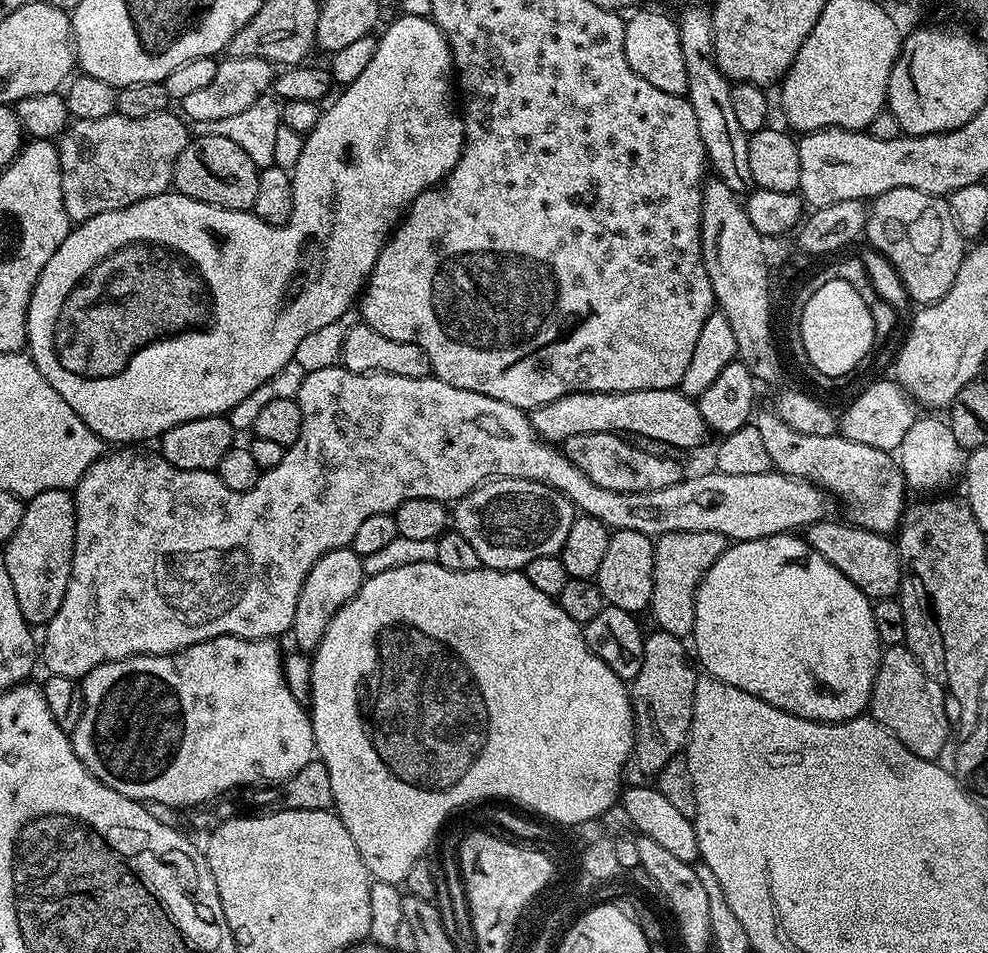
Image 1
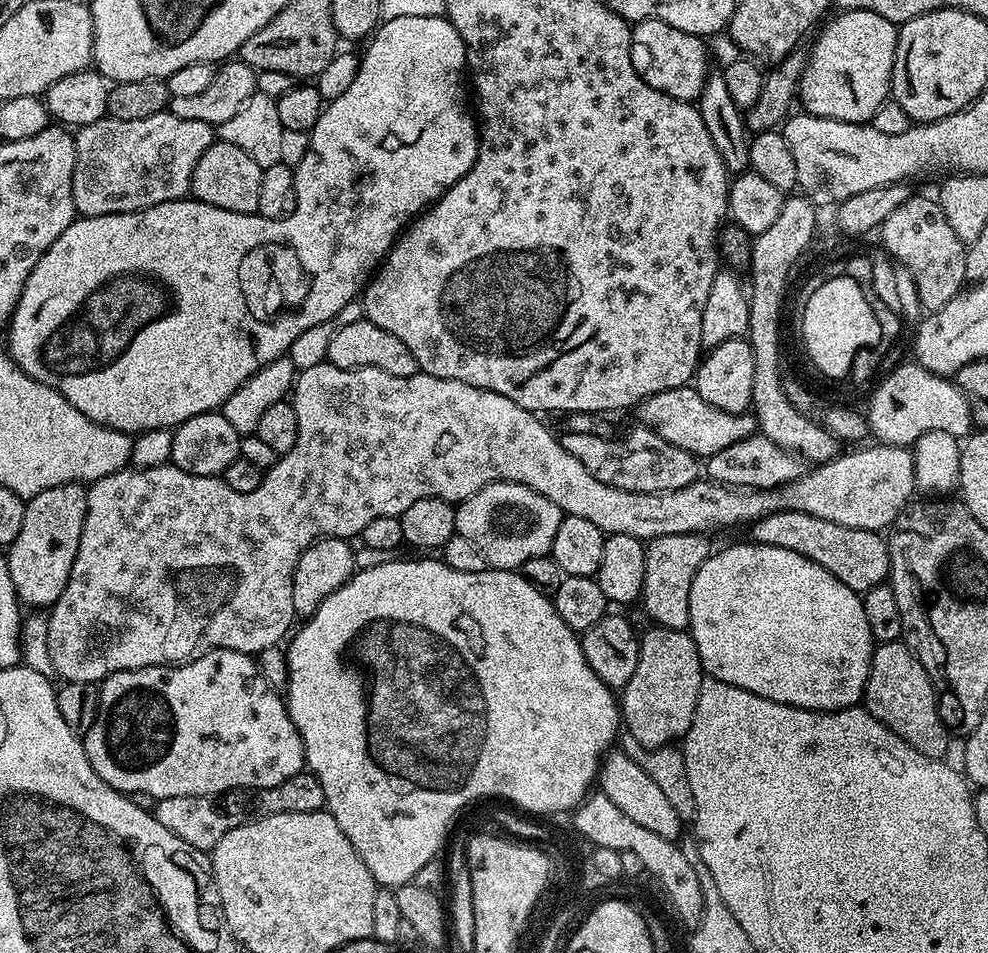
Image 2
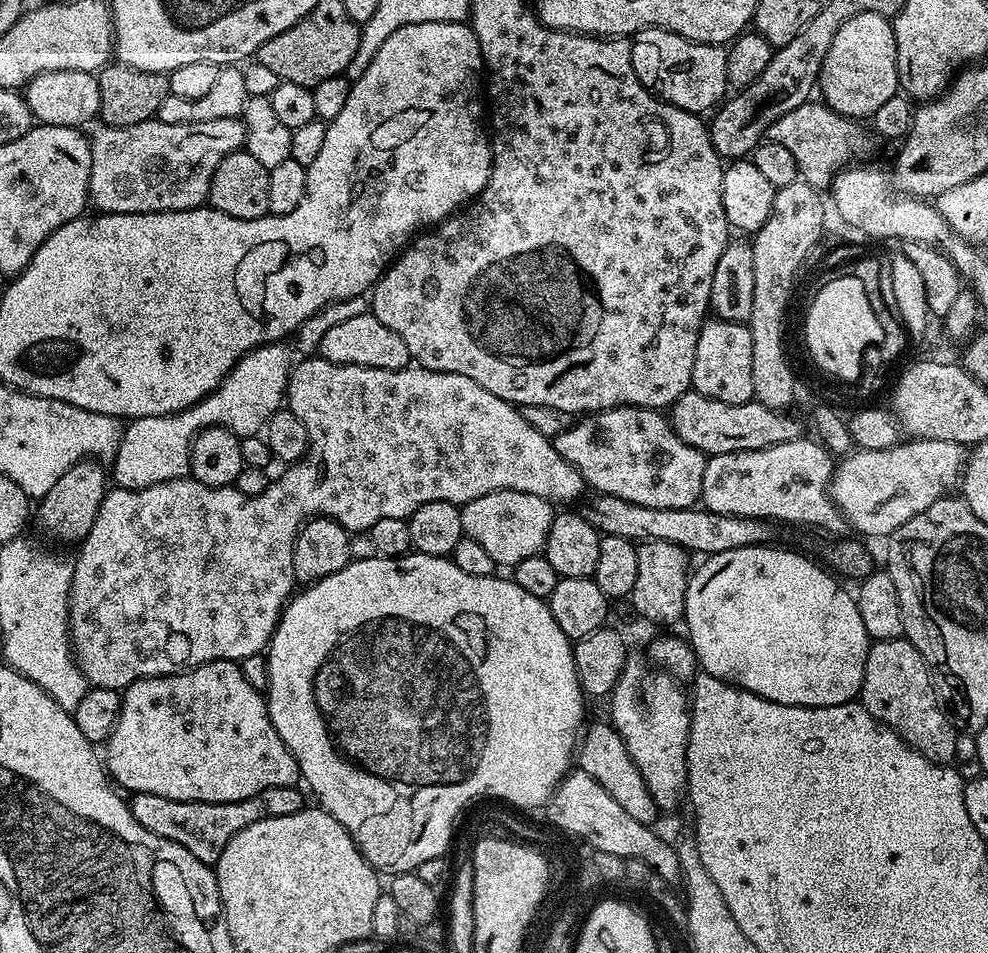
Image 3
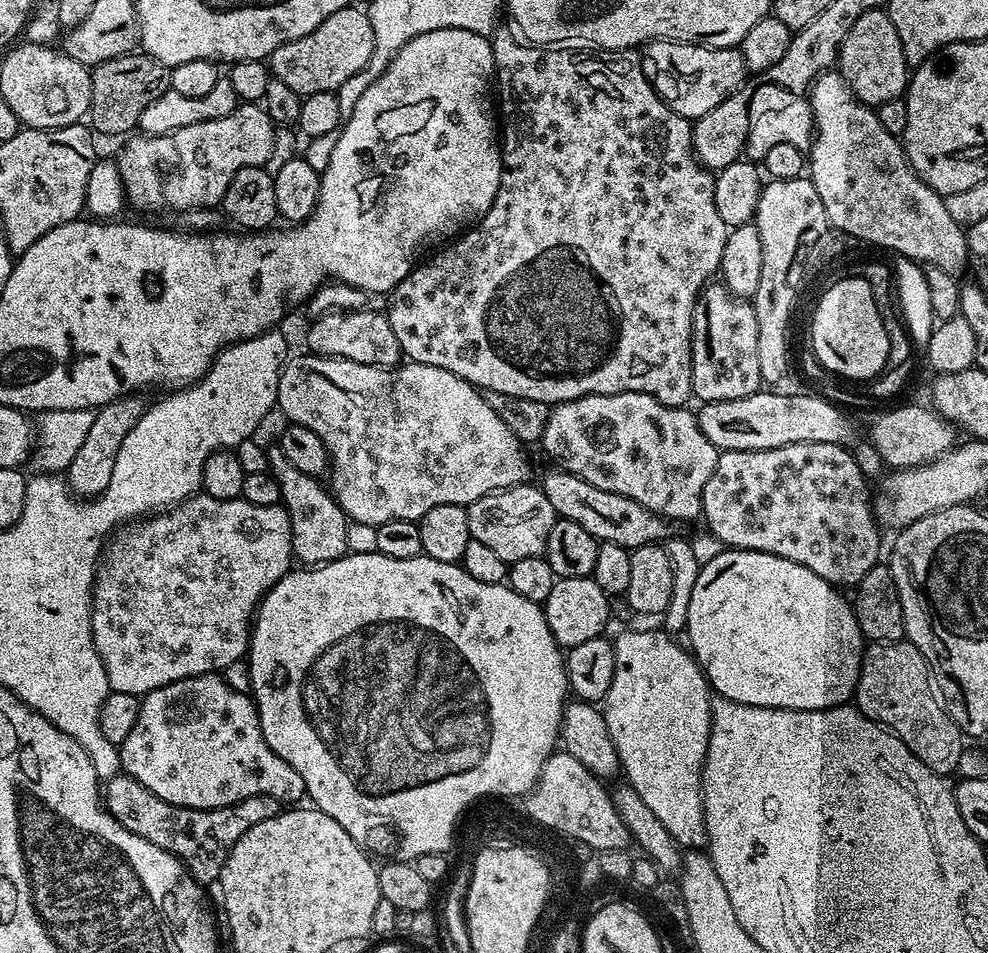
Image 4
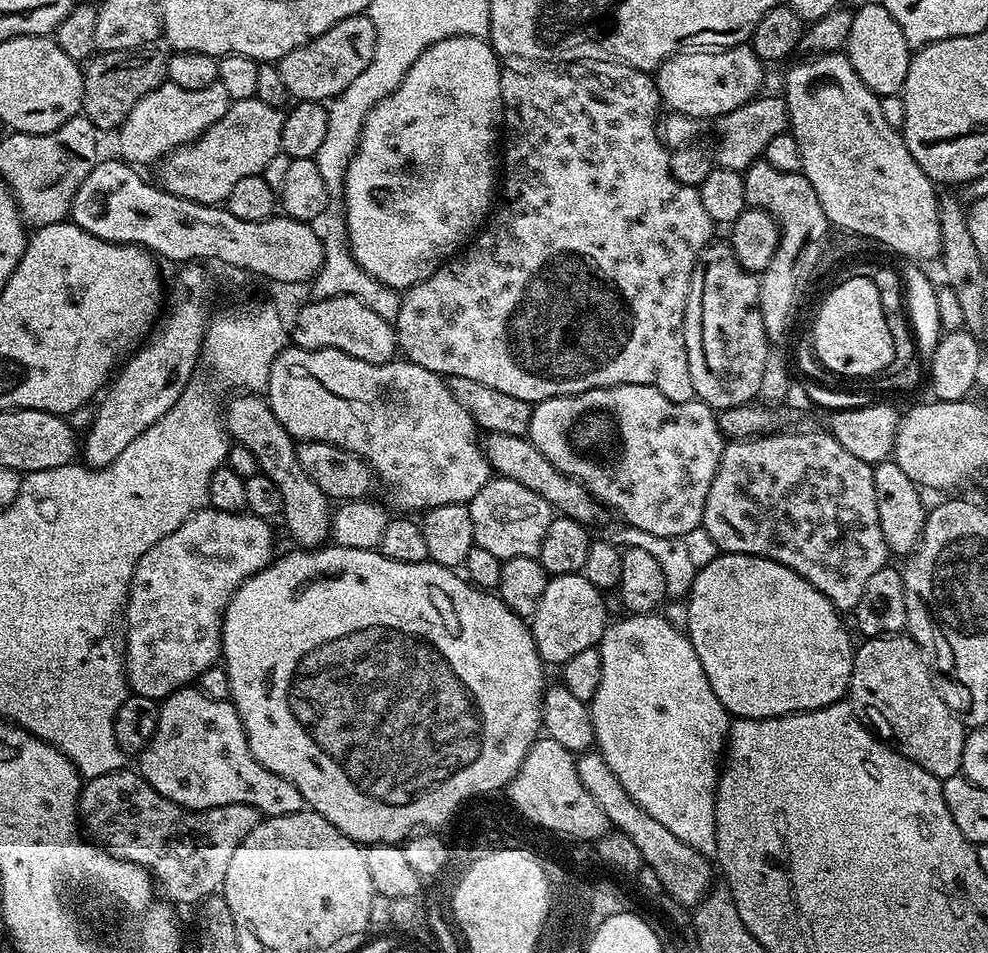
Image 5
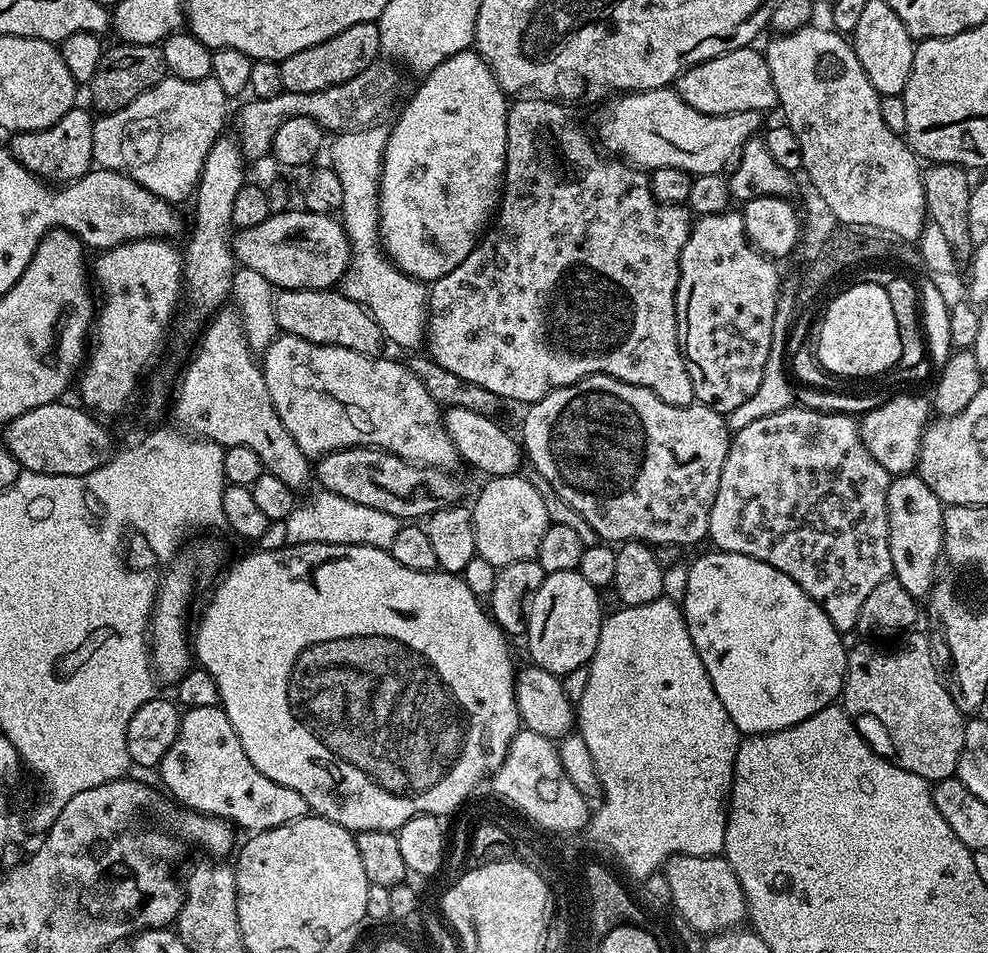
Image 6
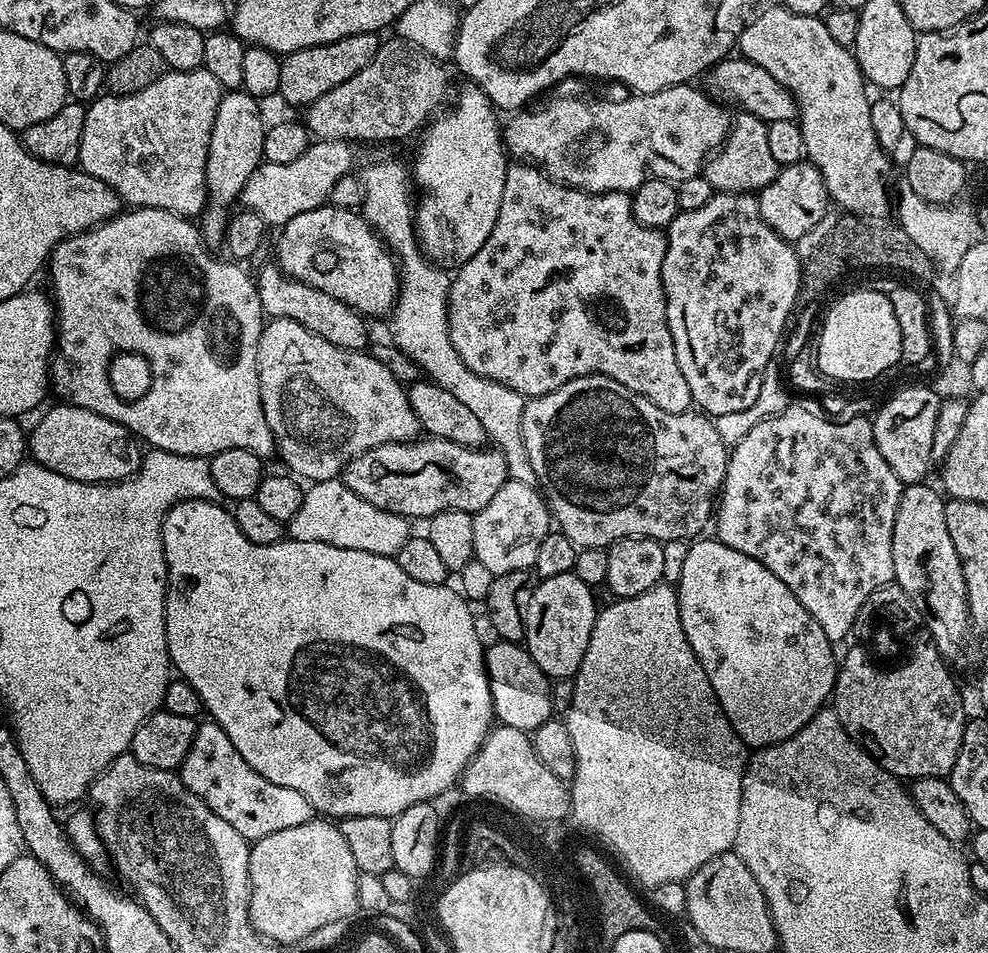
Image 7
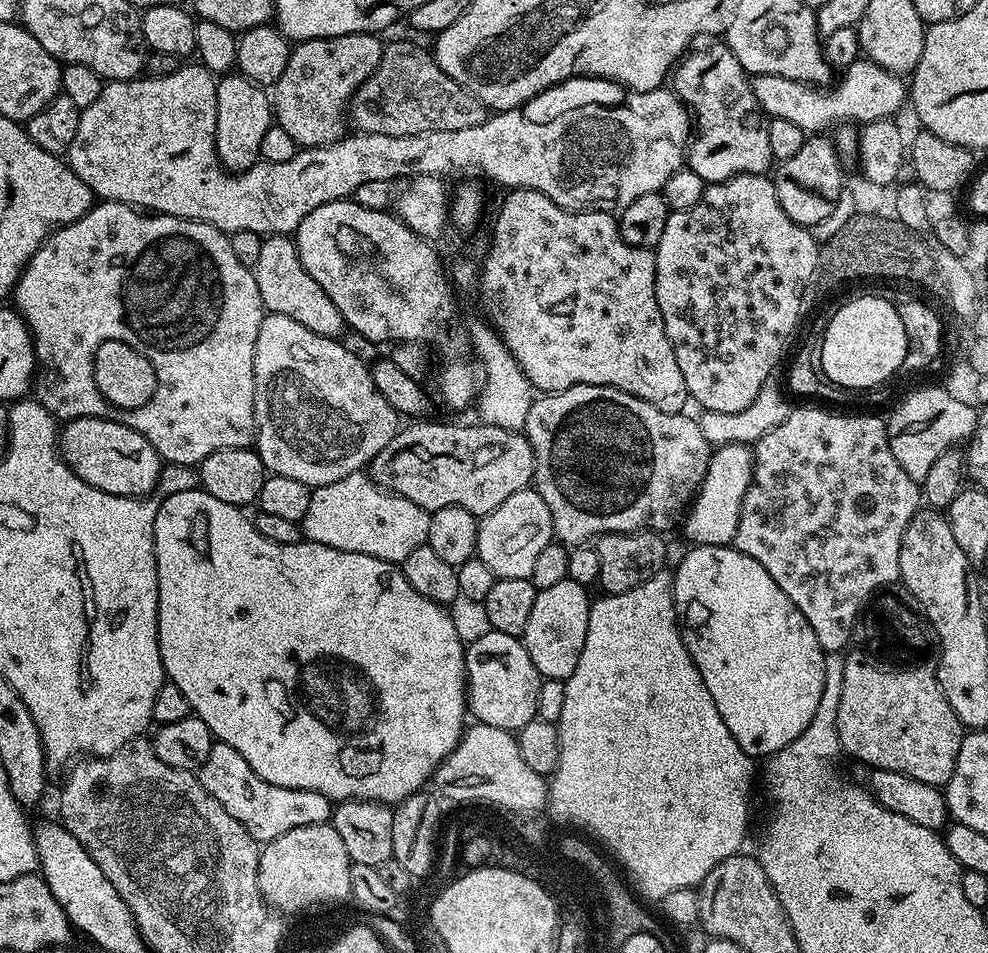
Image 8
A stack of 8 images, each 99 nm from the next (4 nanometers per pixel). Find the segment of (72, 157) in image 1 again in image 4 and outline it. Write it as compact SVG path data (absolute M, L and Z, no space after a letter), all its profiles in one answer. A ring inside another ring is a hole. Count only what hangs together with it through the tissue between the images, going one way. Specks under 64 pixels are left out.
M244 102L222 118L182 126L161 136L133 135L123 141L124 149L114 160L127 203L173 214L195 208L215 209L238 170L265 167L277 131L259 103Z

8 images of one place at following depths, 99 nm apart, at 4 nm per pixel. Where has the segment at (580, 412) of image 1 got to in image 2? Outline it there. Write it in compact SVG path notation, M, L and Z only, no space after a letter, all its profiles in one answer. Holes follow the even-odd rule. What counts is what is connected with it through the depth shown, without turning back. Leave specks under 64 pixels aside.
M692 386L662 390L636 405L634 415L640 419L637 421L643 427L658 434L658 438L670 442L670 446L686 450L697 458L718 454L718 450L726 450L726 446L734 446L734 442L742 442L742 438L750 438L758 432L755 416L748 412L726 414L726 410L710 406L710 402L703 400Z

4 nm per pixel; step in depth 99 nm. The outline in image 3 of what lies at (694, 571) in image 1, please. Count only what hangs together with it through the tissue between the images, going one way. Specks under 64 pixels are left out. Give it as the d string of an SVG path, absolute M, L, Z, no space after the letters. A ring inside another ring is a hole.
M646 540L637 547L638 579L634 581L634 590L630 603L644 620L652 624L672 624L683 621L686 606L686 590L688 589L689 553L679 548L674 542Z

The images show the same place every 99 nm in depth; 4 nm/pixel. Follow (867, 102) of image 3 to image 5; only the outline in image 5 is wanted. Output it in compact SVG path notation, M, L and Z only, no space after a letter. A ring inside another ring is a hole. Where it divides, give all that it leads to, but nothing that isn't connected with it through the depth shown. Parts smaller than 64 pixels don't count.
M866 2L852 12L846 55L858 78L862 78L864 85L877 96L895 96L903 89L908 73L910 46L902 34L902 26L894 22L890 10L886 10L883 3Z

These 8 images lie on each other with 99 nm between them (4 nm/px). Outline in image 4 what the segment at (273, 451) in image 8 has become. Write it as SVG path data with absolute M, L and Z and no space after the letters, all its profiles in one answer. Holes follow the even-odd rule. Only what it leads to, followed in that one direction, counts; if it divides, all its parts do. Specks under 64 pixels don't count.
M303 354L295 360L289 359L280 369L280 381L278 382L278 408L284 411L291 423L306 426L306 430L314 430L318 438L328 451L330 461L330 491L332 496L342 506L349 521L358 524L381 524L391 520L415 520L420 521L426 514L426 510L434 510L434 506L450 506L451 504L470 505L475 500L481 500L489 496L491 492L499 492L502 488L516 488L519 484L529 483L533 478L532 464L524 453L525 445L520 442L502 422L498 414L494 412L484 400L484 392L475 388L470 382L458 378L458 374L450 374L450 370L442 370L438 366L426 366L425 364L401 363L395 368L379 368L378 366L366 366L362 362L350 362L339 360L337 356L314 356Z

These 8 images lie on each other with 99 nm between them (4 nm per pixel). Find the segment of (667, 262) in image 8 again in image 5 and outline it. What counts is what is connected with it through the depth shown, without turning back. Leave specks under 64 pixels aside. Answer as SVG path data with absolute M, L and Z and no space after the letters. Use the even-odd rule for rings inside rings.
M731 243L707 244L696 259L694 274L690 278L690 294L686 294L684 341L686 358L690 362L690 382L694 382L696 391L695 399L713 410L723 410L751 404L759 397L762 374L766 370L770 351L769 338L760 313L760 278L757 273L747 272L740 265Z

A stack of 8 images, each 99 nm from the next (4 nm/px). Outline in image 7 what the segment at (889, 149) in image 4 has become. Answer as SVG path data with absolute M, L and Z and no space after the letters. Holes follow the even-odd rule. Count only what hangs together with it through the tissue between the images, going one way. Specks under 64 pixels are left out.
M777 6L760 12L752 21L741 27L738 37L738 52L741 57L778 78L786 90L796 99L798 123L802 130L802 142L806 142L806 160L822 174L831 203L841 204L844 210L852 214L867 213L872 204L872 164L880 164L885 153L874 138L874 128L870 123L872 100L864 93L866 81L860 72L855 55L849 49L838 46L830 38L823 19L818 16L794 14L790 9Z

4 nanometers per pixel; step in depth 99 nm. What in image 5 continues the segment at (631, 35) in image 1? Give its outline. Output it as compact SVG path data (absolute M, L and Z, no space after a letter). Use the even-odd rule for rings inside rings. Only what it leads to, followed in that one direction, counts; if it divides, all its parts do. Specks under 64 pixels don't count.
M751 43L736 44L719 50L676 52L660 63L654 79L665 109L703 122L711 116L719 118L730 114L746 101L756 99L766 84L766 65L754 54Z

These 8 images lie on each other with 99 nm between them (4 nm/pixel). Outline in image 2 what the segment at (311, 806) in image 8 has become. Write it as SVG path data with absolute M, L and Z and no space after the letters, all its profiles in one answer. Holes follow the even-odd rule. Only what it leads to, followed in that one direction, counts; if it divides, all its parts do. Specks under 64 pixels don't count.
M215 648L202 658L189 660L186 664L159 664L149 668L139 668L138 670L122 670L115 672L105 678L99 685L100 705L96 711L94 722L90 730L83 733L84 749L86 758L90 766L111 788L117 788L119 792L125 794L137 794L141 792L144 796L152 796L156 800L162 798L178 798L179 796L214 796L219 797L220 792L228 792L231 788L252 788L259 790L278 786L278 782L286 782L286 778L294 778L294 774L305 771L304 743L294 726L294 722L288 717L288 710L281 693L272 688L266 678L262 678L260 668L255 659L247 652L238 650L226 650L225 648Z

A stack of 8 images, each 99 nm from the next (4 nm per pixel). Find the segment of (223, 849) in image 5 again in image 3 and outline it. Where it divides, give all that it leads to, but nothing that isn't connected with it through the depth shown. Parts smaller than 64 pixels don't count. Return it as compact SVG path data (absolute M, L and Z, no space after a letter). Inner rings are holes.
M270 786L266 790L258 790L250 798L242 798L238 802L225 804L207 804L197 800L171 800L158 794L138 792L131 797L130 807L134 818L146 830L158 834L162 838L172 840L178 846L190 850L194 858L204 864L214 866L230 838L246 826L254 822L262 822L266 818L286 818L286 814L298 814L304 811L306 801L296 786Z

